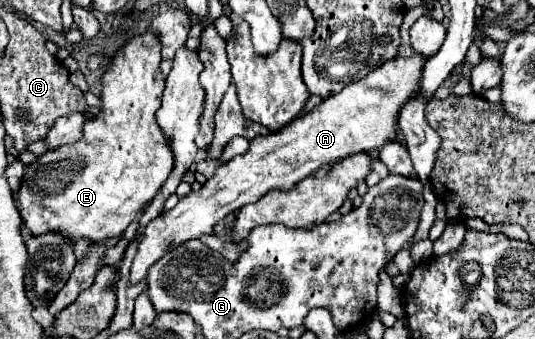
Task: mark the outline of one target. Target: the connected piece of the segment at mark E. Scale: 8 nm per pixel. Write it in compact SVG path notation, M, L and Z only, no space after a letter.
M154 33L132 37L116 53L110 69L102 77L102 113L98 113L96 119L86 121L82 137L76 143L46 151L24 169L16 203L24 225L34 237L44 235L48 231L60 231L72 243L76 243L78 239L88 239L92 245L100 245L108 239L116 239L126 231L126 227L136 219L140 209L156 195L156 191L168 179L174 165L174 157L164 133L158 129L156 123L156 111L160 109L160 99L164 91L160 61L160 43Z

